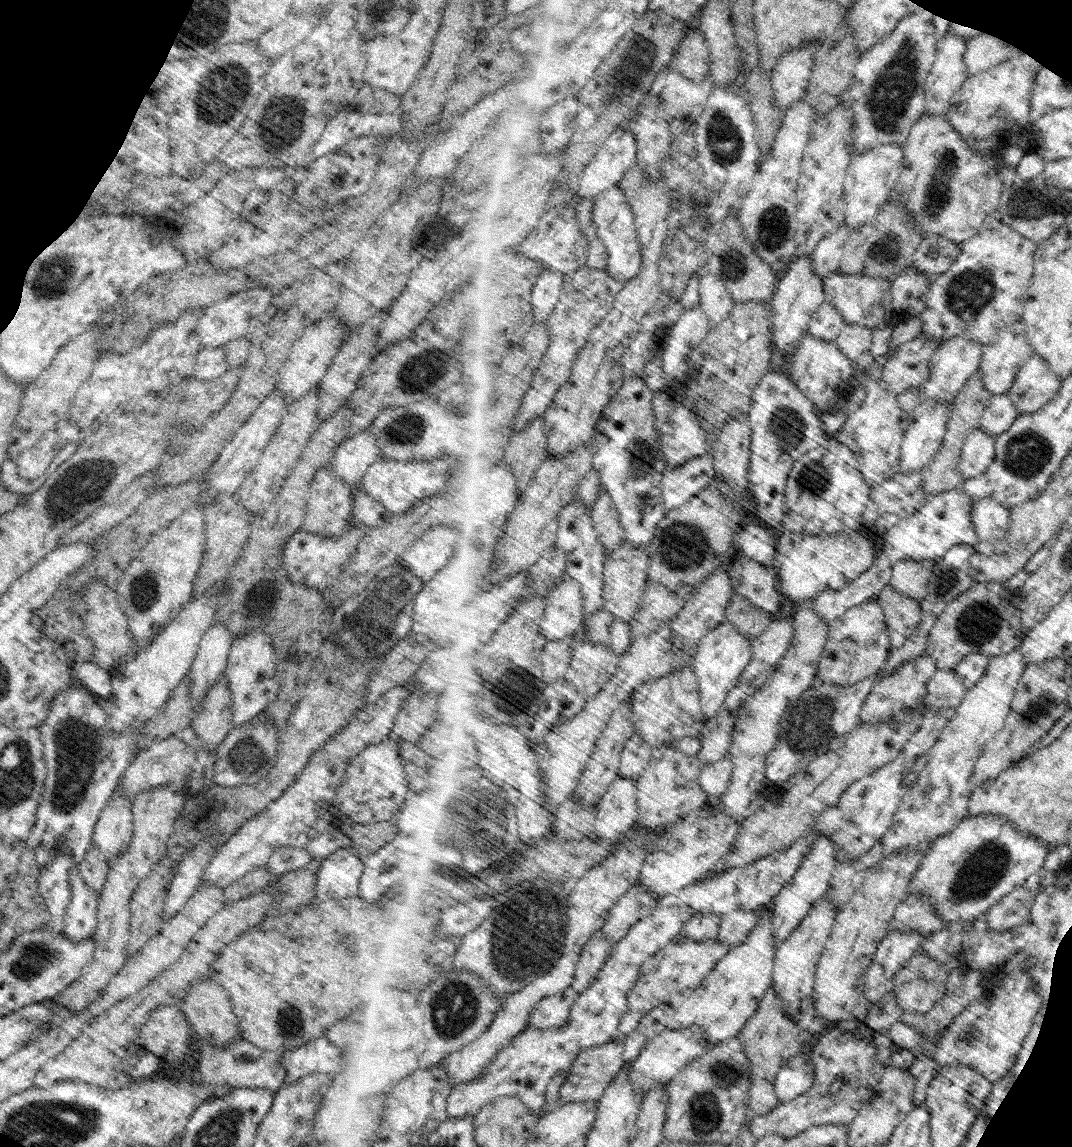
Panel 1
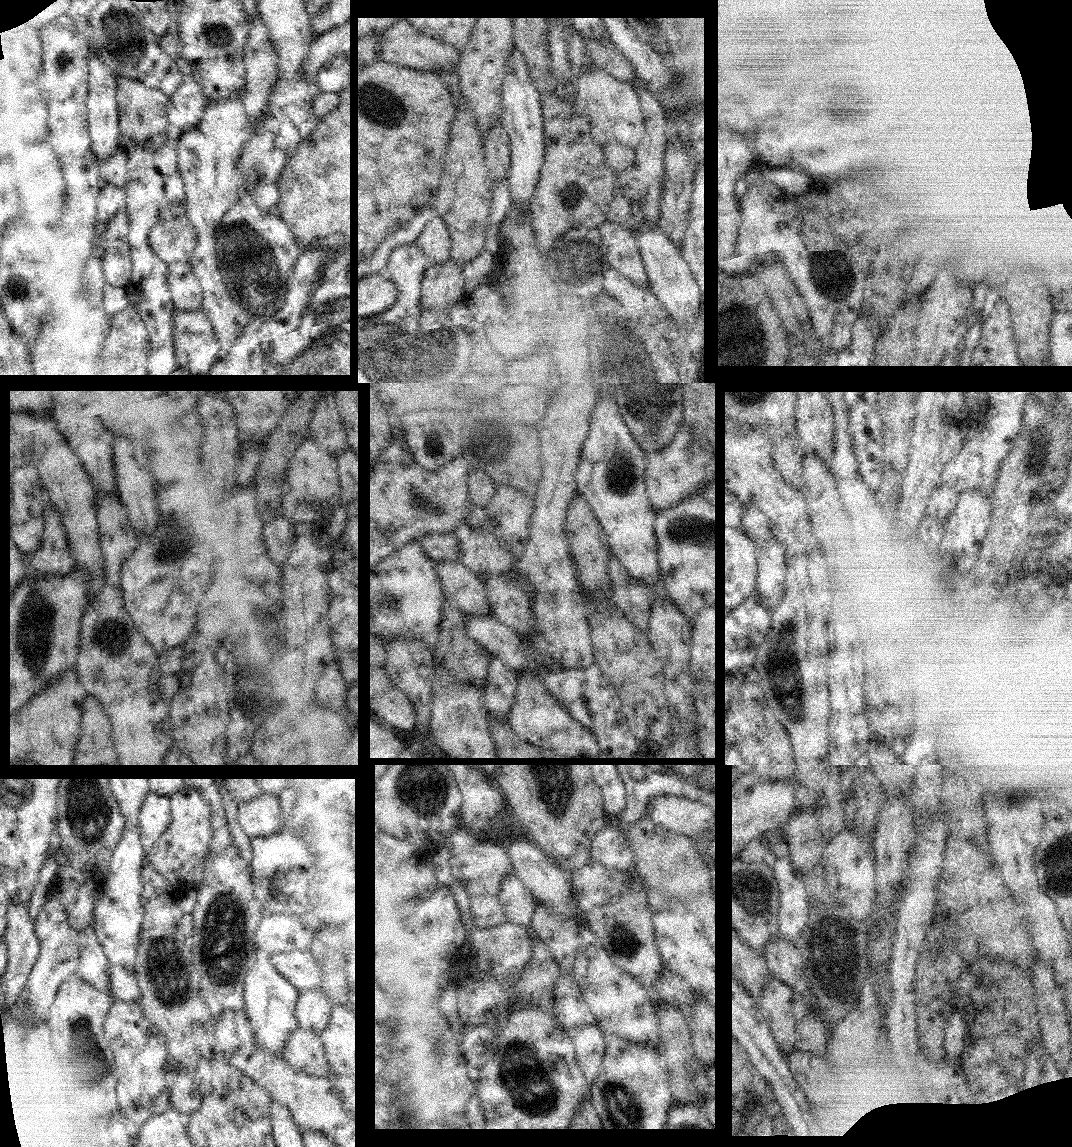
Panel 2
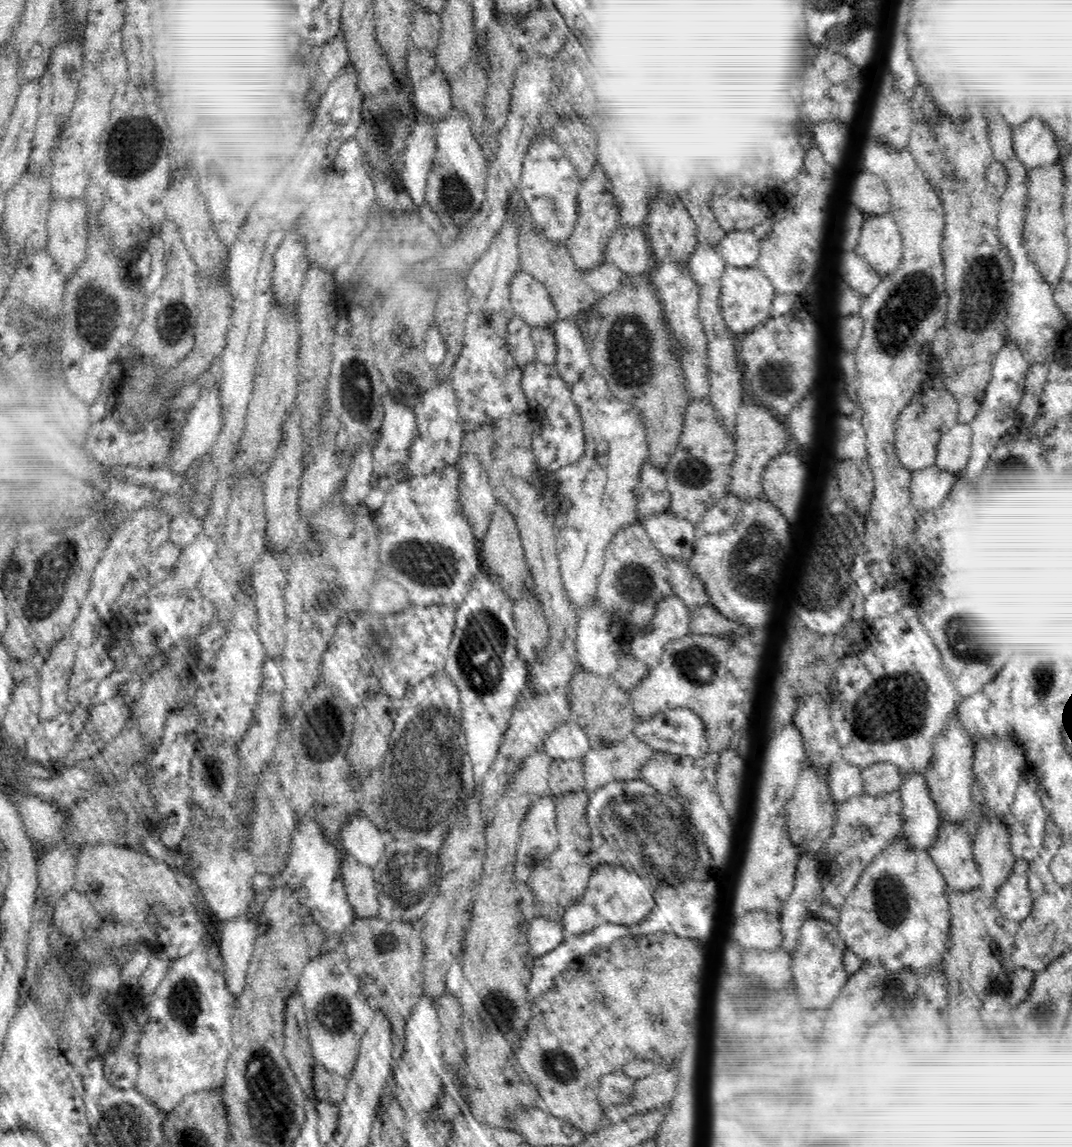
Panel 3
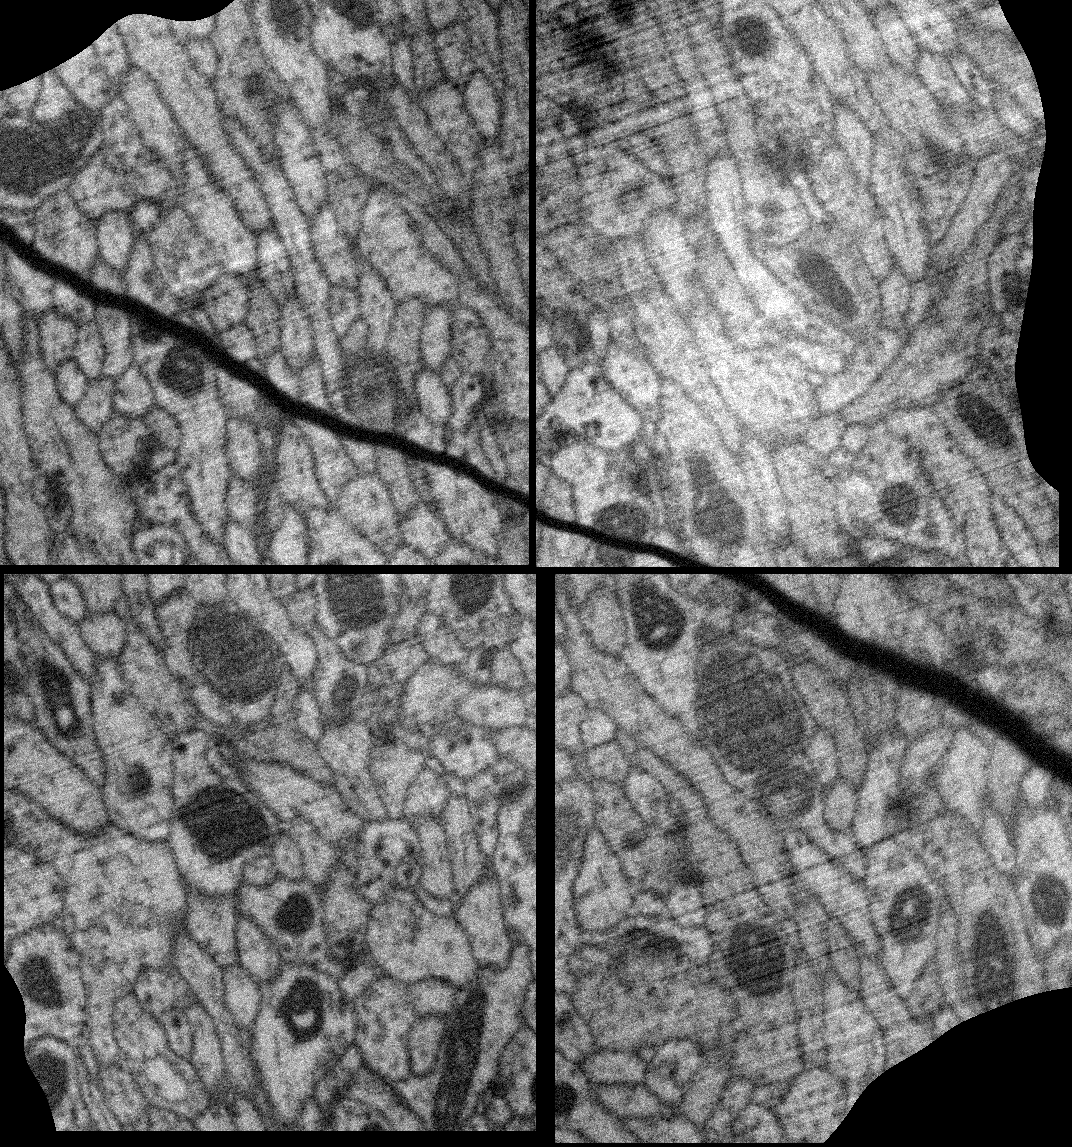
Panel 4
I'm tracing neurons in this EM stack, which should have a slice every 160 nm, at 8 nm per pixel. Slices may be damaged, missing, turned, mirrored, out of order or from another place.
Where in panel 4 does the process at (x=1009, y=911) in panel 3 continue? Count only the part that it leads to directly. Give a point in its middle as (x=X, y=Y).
(x=174, y=1024)

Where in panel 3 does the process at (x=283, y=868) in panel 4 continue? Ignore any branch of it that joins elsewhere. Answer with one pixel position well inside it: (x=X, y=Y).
(x=846, y=783)

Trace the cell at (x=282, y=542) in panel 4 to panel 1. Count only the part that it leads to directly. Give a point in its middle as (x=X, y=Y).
(x=758, y=547)

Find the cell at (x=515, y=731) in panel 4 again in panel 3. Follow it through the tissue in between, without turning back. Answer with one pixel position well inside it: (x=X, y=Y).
(x=622, y=761)

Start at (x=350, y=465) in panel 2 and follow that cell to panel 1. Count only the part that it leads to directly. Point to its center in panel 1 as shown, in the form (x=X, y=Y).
(x=636, y=753)

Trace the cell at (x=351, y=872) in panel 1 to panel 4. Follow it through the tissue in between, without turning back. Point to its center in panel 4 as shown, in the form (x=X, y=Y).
(x=683, y=903)

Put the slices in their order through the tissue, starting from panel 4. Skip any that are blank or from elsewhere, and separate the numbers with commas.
4, 3, 2, 1

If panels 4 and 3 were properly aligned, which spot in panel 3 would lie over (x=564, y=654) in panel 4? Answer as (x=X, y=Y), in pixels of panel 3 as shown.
(x=582, y=668)

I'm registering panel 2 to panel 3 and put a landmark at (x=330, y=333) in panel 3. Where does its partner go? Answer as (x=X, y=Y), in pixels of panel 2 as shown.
(x=828, y=752)

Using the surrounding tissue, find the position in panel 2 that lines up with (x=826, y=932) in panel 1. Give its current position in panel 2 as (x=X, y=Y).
(x=106, y=513)

